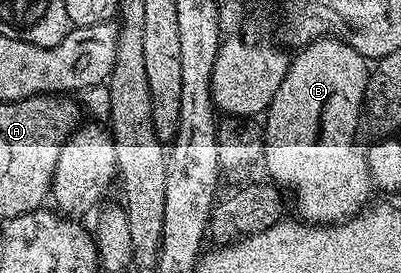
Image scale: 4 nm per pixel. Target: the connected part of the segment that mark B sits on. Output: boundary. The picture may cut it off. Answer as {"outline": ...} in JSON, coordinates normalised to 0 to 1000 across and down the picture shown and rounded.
{"outline":[[[796,136],[773,154],[771,165],[746,176],[743,198],[731,198],[718,260],[708,275],[708,304],[698,304],[688,348],[678,348],[678,377],[663,399],[658,418],[661,469],[661,531],[663,586],[658,601],[661,626],[673,630],[671,659],[681,674],[718,700],[723,689],[733,703],[733,736],[728,722],[728,751],[743,762],[741,791],[756,813],[778,824],[840,824],[848,810],[865,810],[873,795],[885,795],[900,780],[905,766],[925,747],[923,718],[938,707],[933,689],[933,659],[923,637],[918,612],[918,582],[913,579],[915,535],[910,527],[893,531],[893,454],[900,462],[908,443],[908,388],[913,381],[913,322],[923,300],[925,242],[918,234],[915,212],[898,205],[878,172],[868,172],[868,158],[858,158],[850,136]]]}

